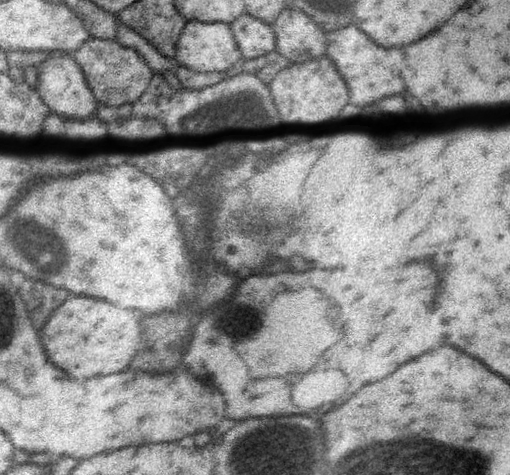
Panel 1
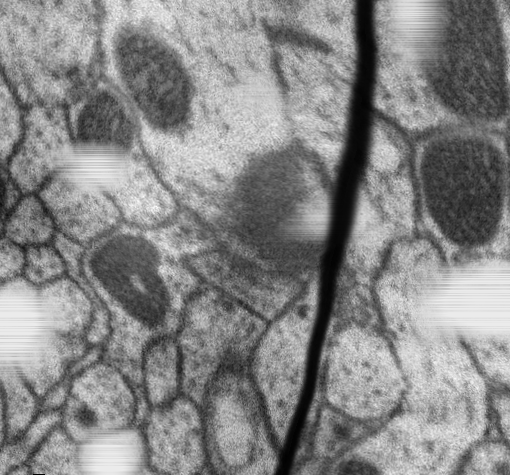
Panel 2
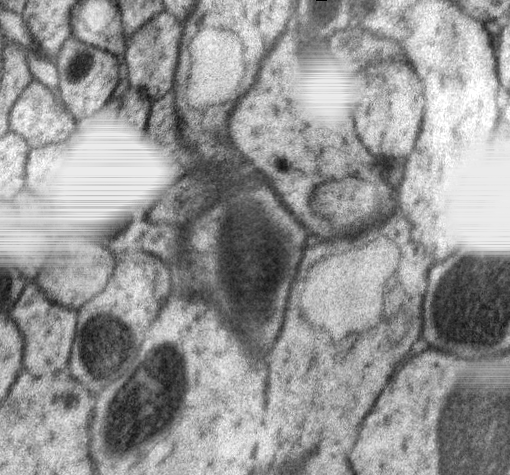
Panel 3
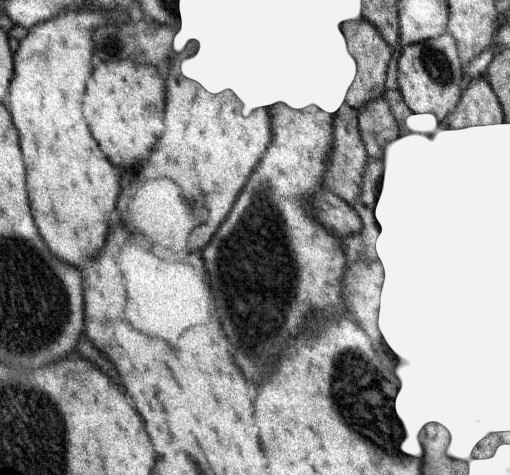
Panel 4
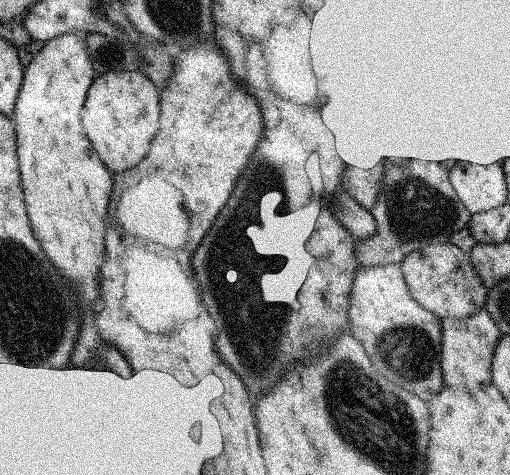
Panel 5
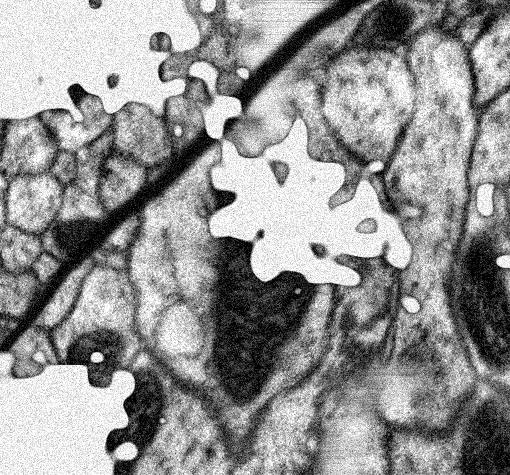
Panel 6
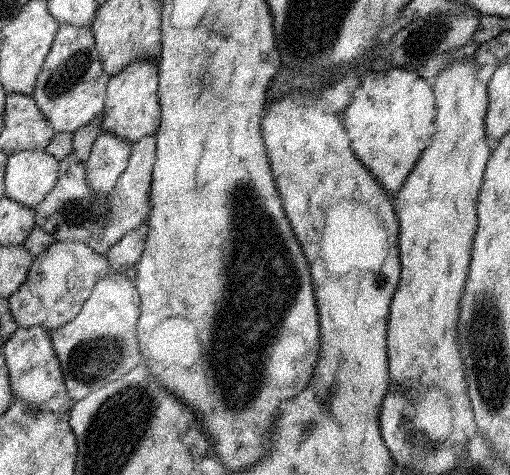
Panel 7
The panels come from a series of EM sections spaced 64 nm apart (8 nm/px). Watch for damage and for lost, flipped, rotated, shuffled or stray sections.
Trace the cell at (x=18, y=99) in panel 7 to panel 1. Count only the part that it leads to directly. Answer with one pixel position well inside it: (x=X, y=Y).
(x=155, y=19)

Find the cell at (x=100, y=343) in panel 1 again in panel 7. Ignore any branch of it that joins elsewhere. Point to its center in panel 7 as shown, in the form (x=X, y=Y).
(x=391, y=124)

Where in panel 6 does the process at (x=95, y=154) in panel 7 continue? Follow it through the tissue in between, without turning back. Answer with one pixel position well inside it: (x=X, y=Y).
(x=124, y=178)

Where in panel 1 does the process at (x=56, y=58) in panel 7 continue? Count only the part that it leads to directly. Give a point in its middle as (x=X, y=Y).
(x=118, y=76)

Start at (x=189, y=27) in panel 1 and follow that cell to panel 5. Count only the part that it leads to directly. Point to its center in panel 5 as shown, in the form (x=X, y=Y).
(x=479, y=184)

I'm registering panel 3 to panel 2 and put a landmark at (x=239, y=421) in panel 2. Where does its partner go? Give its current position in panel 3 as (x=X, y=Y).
(x=221, y=69)

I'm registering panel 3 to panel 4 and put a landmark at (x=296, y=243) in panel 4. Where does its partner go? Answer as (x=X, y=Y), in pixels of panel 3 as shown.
(x=204, y=238)

